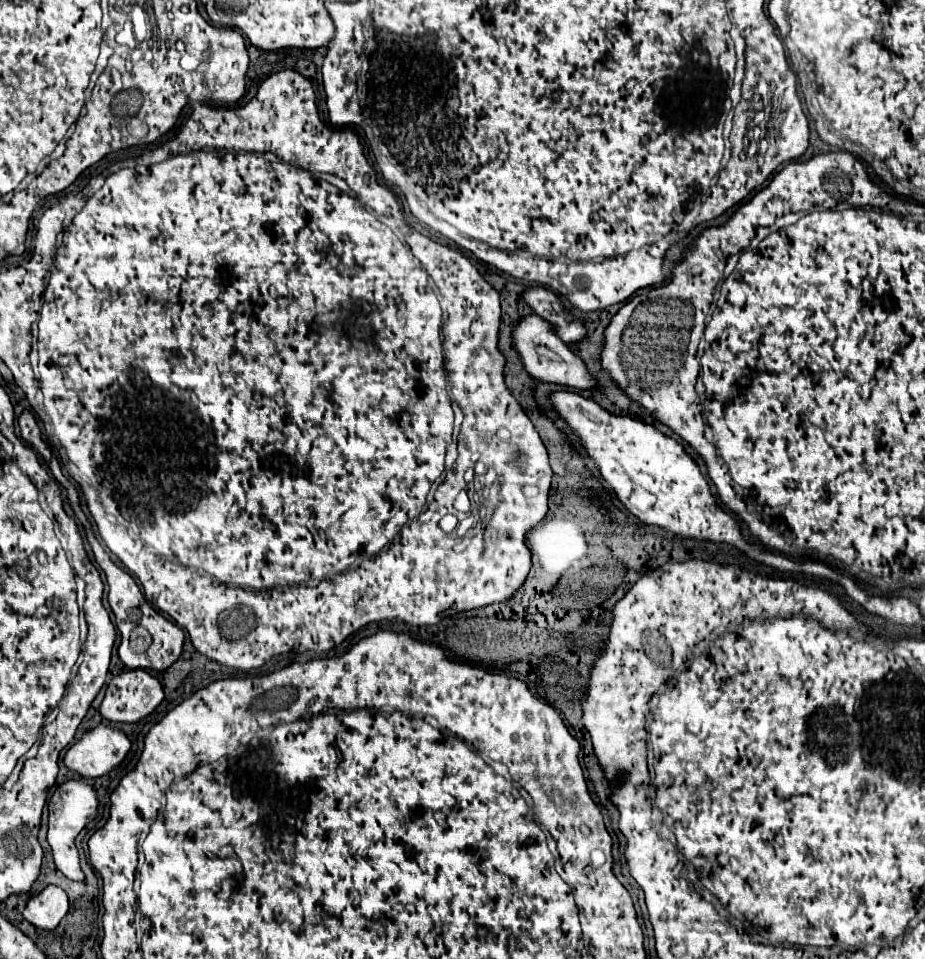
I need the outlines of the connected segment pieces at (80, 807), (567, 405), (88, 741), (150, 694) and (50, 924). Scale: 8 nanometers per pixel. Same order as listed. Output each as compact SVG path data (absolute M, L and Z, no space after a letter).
M82 778L78 780L66 780L58 786L58 790L51 794L48 800L48 842L52 846L54 852L54 862L58 866L58 870L70 878L70 880L84 880L84 874L80 870L80 856L74 844L74 838L82 832L82 828L96 818L98 814L98 796L96 790Z
M556 392L550 396L550 400L570 430L580 436L588 456L596 462L604 480L614 488L620 502L636 518L674 534L728 542L742 550L746 556L778 570L798 570L796 562L768 548L762 548L760 544L752 544L740 534L736 518L718 506L714 494L710 492L708 480L680 442L664 436L660 430L640 420L614 416L600 408L594 400L582 398L574 392Z
M100 724L68 748L64 764L82 778L98 778L120 766L128 752L128 736L120 728Z
M128 670L112 678L100 704L100 714L110 722L138 722L162 702L162 684L146 670Z
M46 886L38 896L26 902L22 916L36 928L54 930L66 916L66 912L68 912L66 892L58 886Z

